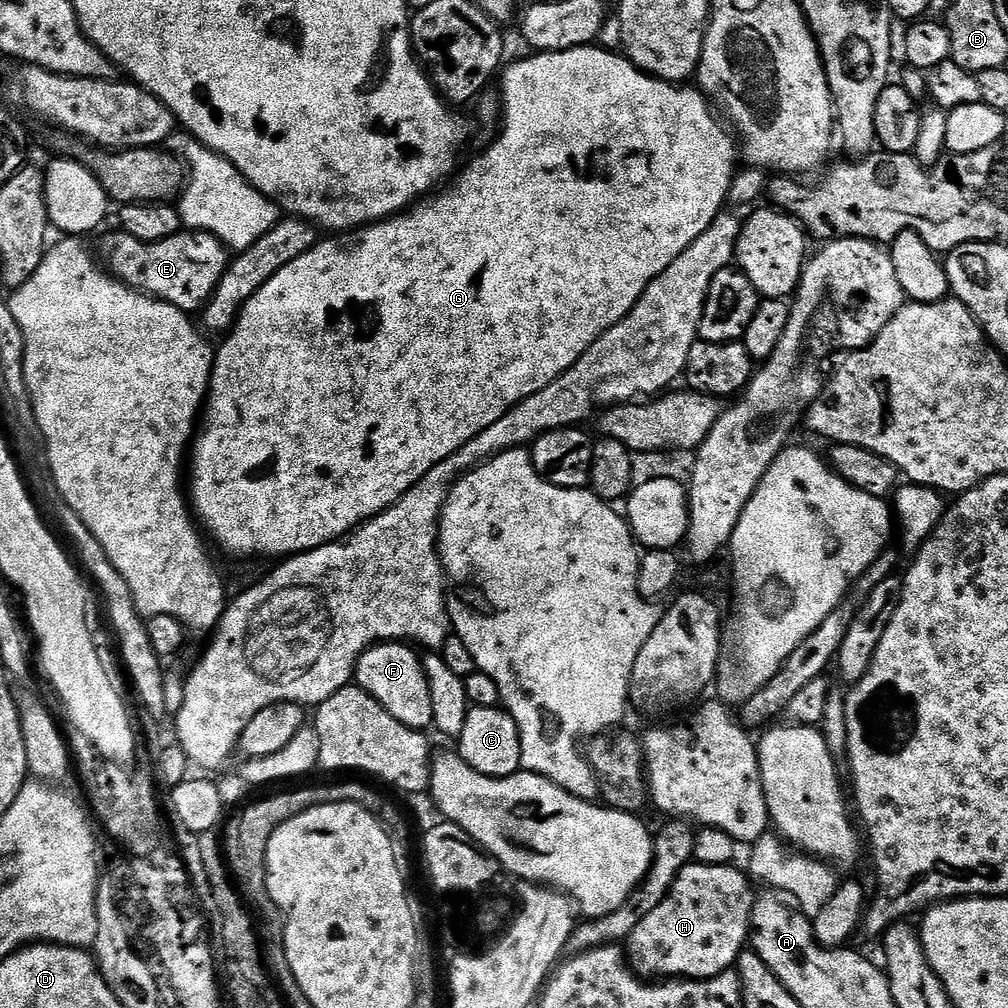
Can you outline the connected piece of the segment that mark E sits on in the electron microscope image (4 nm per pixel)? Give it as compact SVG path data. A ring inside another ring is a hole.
M122 230L115 231L101 238L99 263L129 288L170 302L189 314L199 313L203 309L230 263L229 249L210 232L181 230L157 244L143 244Z

